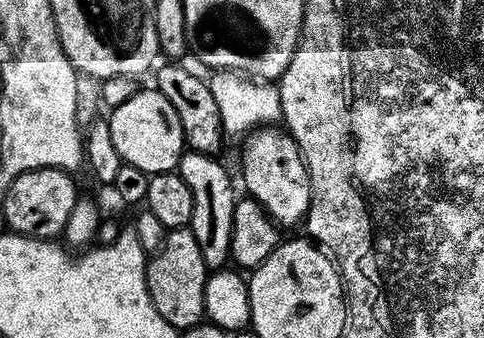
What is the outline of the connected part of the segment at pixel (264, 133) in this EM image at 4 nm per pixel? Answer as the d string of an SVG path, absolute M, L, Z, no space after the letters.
M259 127L248 136L243 145L243 185L249 197L262 207L267 216L276 226L295 225L306 218L311 206L311 176L307 164L299 154L297 143L291 138L290 132L279 127Z

